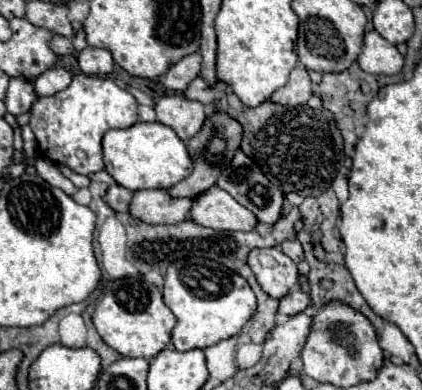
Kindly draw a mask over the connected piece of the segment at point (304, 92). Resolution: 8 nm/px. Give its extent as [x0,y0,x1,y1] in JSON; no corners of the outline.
[272,66,312,106]

